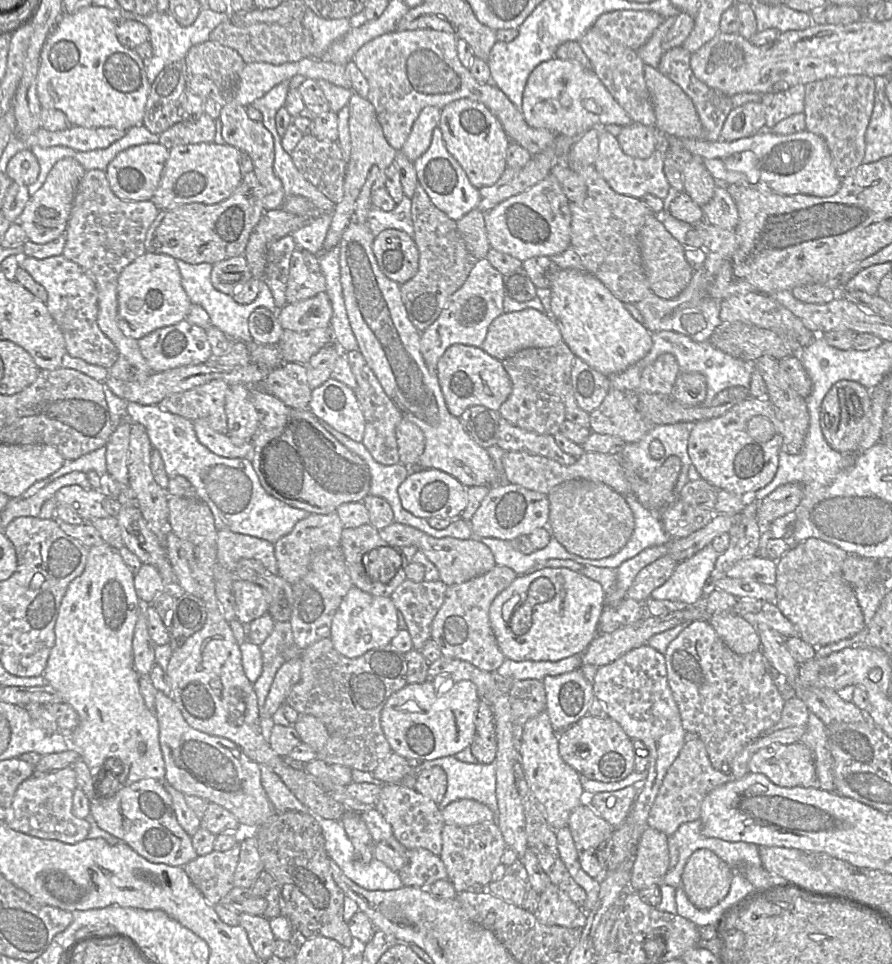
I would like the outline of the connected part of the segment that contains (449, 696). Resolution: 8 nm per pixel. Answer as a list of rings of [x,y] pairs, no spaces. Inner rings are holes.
[[[439,675],[423,683],[407,684],[392,694],[381,711],[381,727],[392,752],[407,760],[427,761],[453,756],[473,741],[479,702],[473,682],[453,682],[449,676]]]

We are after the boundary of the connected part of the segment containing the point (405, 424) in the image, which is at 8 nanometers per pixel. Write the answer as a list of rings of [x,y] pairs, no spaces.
[[[403,418],[396,427],[400,464],[416,466],[425,450],[425,436],[422,430],[410,420]]]

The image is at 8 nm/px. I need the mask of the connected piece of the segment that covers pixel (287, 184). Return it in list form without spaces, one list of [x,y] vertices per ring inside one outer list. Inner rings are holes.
[[[272,134],[274,140],[275,175],[282,183],[286,197],[303,196],[311,201],[315,209],[321,212],[332,212],[335,204],[314,187],[296,168],[290,153],[286,152],[281,144],[281,136]]]

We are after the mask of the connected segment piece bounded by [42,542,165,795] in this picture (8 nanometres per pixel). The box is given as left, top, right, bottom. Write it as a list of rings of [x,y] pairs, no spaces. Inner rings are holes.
[[[106,542],[90,547],[83,573],[68,585],[61,601],[54,627],[55,643],[42,676],[78,714],[79,723],[68,738],[93,772],[95,789],[99,795],[102,794],[101,777],[107,774],[109,765],[116,764],[119,767],[115,776],[119,777],[120,787],[143,779],[165,780],[158,721],[155,713],[144,703],[139,690],[140,676],[133,664],[132,639],[138,616],[139,598],[134,587],[134,574],[118,550]]]

